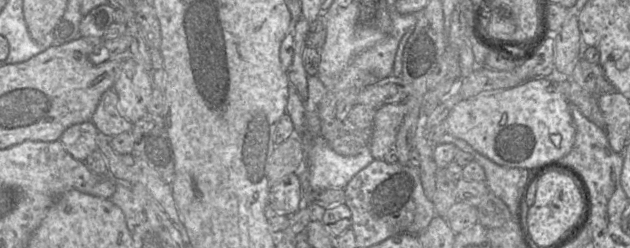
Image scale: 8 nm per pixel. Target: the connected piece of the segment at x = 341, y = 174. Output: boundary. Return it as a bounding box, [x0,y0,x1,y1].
[307,134,375,192]

